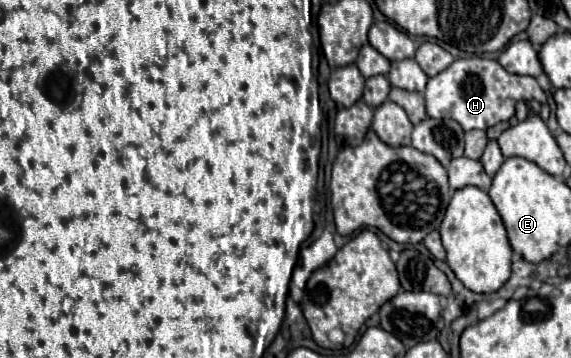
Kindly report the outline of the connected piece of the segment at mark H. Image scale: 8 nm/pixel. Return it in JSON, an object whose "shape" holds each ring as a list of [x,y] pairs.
{"shape":[[[473,56],[473,58],[461,58],[461,60],[455,60],[449,68],[445,68],[443,72],[439,72],[437,76],[429,78],[425,87],[425,104],[427,104],[427,114],[431,118],[453,118],[457,120],[463,130],[487,130],[499,122],[507,122],[515,116],[515,106],[517,102],[533,102],[537,100],[539,104],[545,104],[547,102],[547,96],[545,92],[541,90],[541,86],[537,84],[537,80],[533,76],[517,76],[517,74],[509,74],[503,66],[497,64],[497,60],[489,60],[489,58],[479,58],[479,56]]]}

